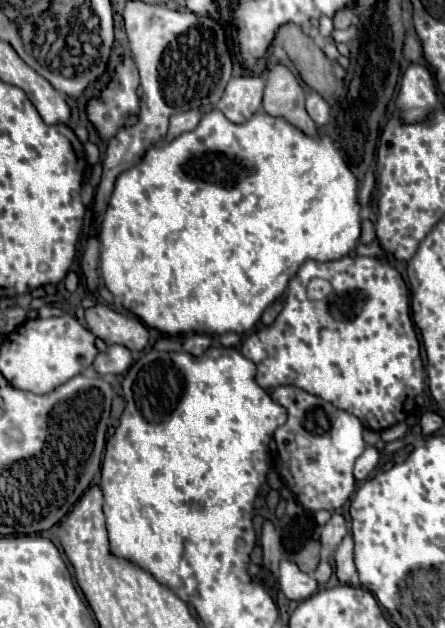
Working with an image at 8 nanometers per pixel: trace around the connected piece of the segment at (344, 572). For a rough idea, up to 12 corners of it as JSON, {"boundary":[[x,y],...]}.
{"boundary":[[351,534],[339,544],[333,564],[339,582],[349,584],[353,564]]}

